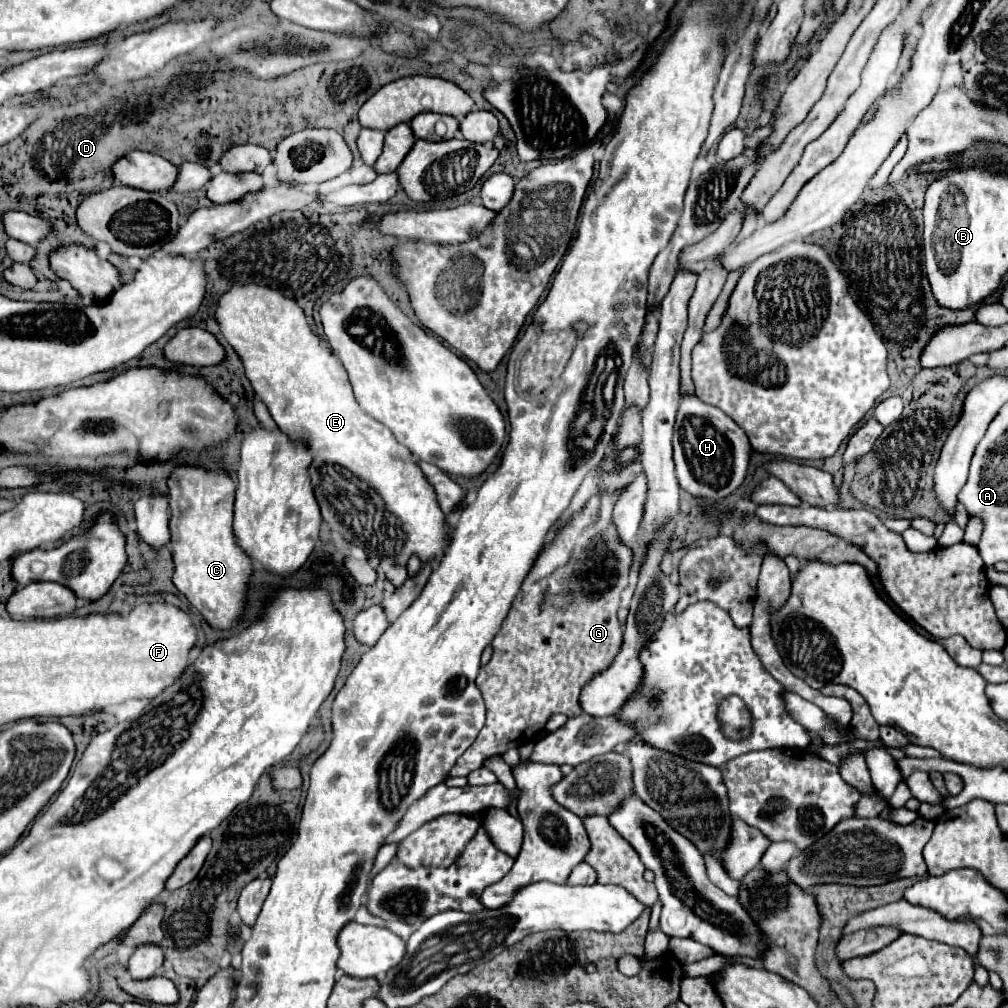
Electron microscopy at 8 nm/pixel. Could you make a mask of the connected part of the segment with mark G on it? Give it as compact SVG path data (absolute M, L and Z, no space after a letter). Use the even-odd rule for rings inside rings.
M621 489L615 495L593 497L585 511L577 513L563 527L557 541L539 555L537 563L525 577L521 591L501 625L501 631L491 641L493 657L485 667L481 667L477 675L477 687L487 705L487 721L475 743L461 755L449 773L451 777L469 775L471 771L479 769L487 757L503 755L513 747L529 743L539 731L543 731L547 719L555 713L563 713L567 717L583 715L579 703L583 687L595 675L607 671L613 665L623 641L621 625L617 621L617 607L621 591L629 585L631 575L631 549L617 543L617 535L609 523L609 515L619 493Z

